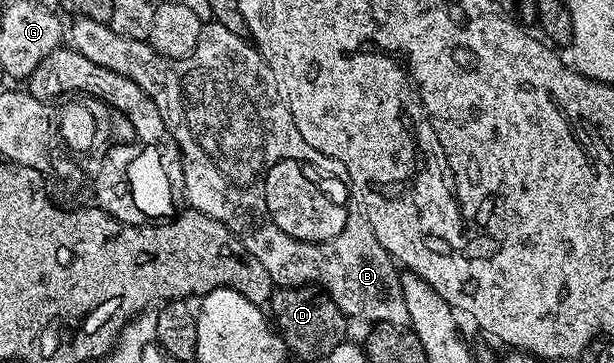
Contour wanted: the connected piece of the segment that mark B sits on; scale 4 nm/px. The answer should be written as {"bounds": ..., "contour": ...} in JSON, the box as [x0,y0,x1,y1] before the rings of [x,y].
{"bounds":[67,17,409,325],"contour":[[[79,17],[72,23],[73,30],[67,33],[68,40],[69,37],[73,40],[70,41],[72,48],[77,49],[79,55],[87,55],[91,63],[99,63],[99,67],[107,67],[107,71],[115,71],[115,75],[123,75],[139,83],[141,90],[159,111],[181,152],[179,175],[185,184],[188,208],[197,209],[203,215],[211,215],[211,219],[219,219],[219,223],[226,225],[239,239],[239,243],[243,243],[243,247],[247,247],[247,251],[251,251],[251,255],[263,263],[263,273],[271,275],[274,286],[314,284],[331,295],[333,302],[345,312],[346,318],[359,316],[383,325],[409,325],[407,303],[403,303],[401,273],[389,252],[379,243],[379,239],[375,239],[364,212],[350,212],[343,231],[339,231],[335,239],[326,241],[300,241],[284,233],[271,219],[263,182],[265,172],[276,161],[300,161],[306,166],[322,165],[325,169],[333,169],[339,179],[345,177],[345,168],[337,158],[315,151],[311,143],[301,138],[293,126],[293,117],[285,106],[275,75],[262,59],[256,45],[245,37],[227,31],[227,27],[218,21],[209,19],[202,24],[199,43],[190,57],[173,61],[154,51],[148,40],[140,41],[119,35],[106,22]]]}

